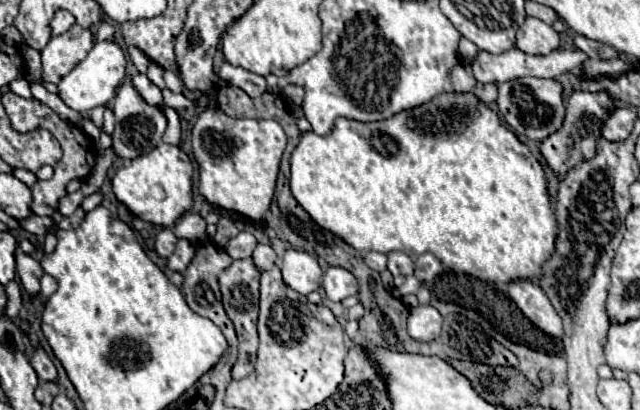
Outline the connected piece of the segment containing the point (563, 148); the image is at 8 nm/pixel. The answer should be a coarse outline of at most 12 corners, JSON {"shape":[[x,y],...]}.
{"shape":[[606,89],[566,97],[562,127],[540,153],[562,179],[598,153],[614,109]]}

